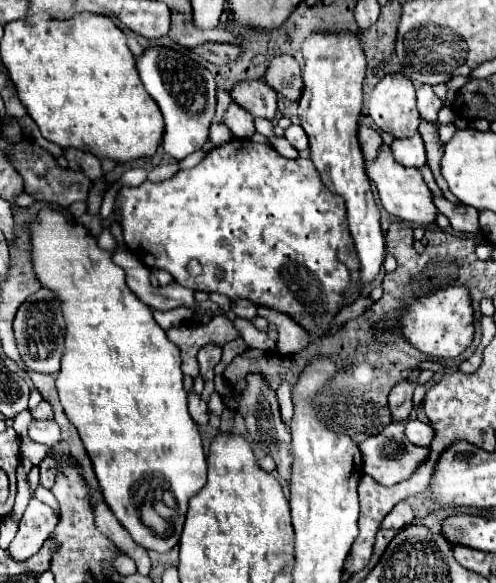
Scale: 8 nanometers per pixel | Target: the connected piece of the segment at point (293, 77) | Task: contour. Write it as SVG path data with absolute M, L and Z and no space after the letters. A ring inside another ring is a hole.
M282 54L272 58L264 78L278 94L290 100L298 100L302 94L302 72L292 56Z

